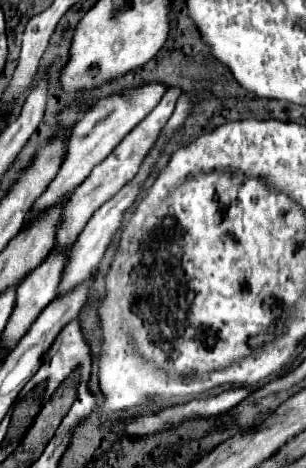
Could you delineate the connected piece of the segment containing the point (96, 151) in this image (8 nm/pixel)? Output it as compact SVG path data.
M147 82L147 84L141 84L141 86L135 86L135 88L125 88L117 94L111 94L107 98L101 98L79 122L77 126L73 128L73 134L71 134L71 140L69 140L69 150L67 150L67 156L65 156L65 162L59 170L59 174L55 176L55 180L49 184L49 188L41 194L41 198L33 204L33 210L29 214L29 218L59 202L63 196L69 196L71 190L75 186L79 186L89 174L91 170L103 162L111 152L113 148L159 104L161 96L165 94L167 86L163 82Z

